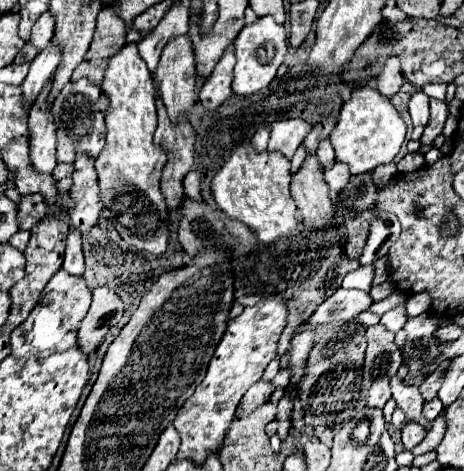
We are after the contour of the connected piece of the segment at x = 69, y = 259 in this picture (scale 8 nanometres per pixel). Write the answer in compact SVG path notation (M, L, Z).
M70 230L68 242L66 242L66 254L64 254L64 266L66 272L74 276L84 274L84 256L82 256L82 236L76 230Z

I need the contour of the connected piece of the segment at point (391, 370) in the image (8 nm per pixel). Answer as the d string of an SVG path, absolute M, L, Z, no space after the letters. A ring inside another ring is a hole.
M382 324L366 328L366 362L364 374L372 378L372 386L368 390L368 406L384 408L384 404L392 398L390 378L398 372L402 364L402 352L394 344L394 332L388 332Z

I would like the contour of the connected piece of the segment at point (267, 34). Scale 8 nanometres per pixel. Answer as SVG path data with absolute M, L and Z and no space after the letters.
M262 16L252 24L246 24L242 32L238 34L234 42L234 54L236 54L236 68L234 68L234 82L232 90L236 94L254 94L266 88L272 78L276 76L276 70L280 68L284 56L288 50L288 40L286 40L286 30L282 24L276 24L272 16Z

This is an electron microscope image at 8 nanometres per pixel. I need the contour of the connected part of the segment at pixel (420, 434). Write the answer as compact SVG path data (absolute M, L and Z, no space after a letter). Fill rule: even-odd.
M410 422L402 428L402 444L406 450L414 450L424 436L426 436L426 430L416 422Z

